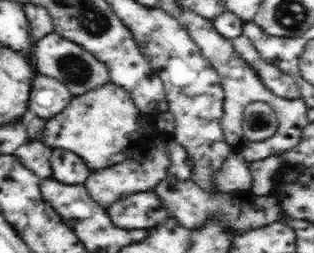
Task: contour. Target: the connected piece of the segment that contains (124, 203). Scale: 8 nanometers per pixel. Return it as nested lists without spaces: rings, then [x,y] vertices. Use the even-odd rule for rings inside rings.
[[[154,191],[134,192],[130,196],[120,196],[106,208],[111,223],[126,230],[150,229],[162,225],[171,218],[159,204],[158,195]]]

